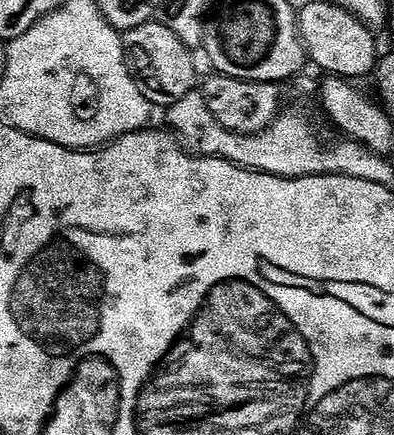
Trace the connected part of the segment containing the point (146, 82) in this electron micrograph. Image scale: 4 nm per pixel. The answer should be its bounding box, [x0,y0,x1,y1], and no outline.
[123,20,196,108]

